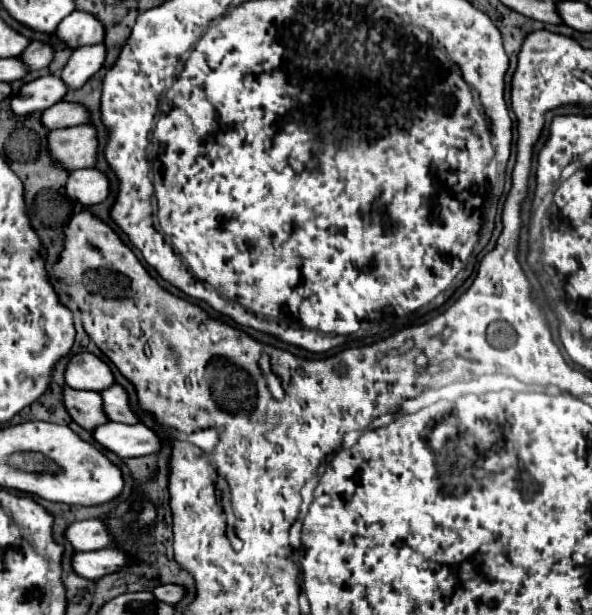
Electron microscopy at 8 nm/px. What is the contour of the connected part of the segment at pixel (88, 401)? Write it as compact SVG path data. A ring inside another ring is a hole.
M70 386L64 388L64 404L74 422L78 422L86 430L96 430L100 424L110 422L106 418L106 410L102 410L100 392L74 390Z

